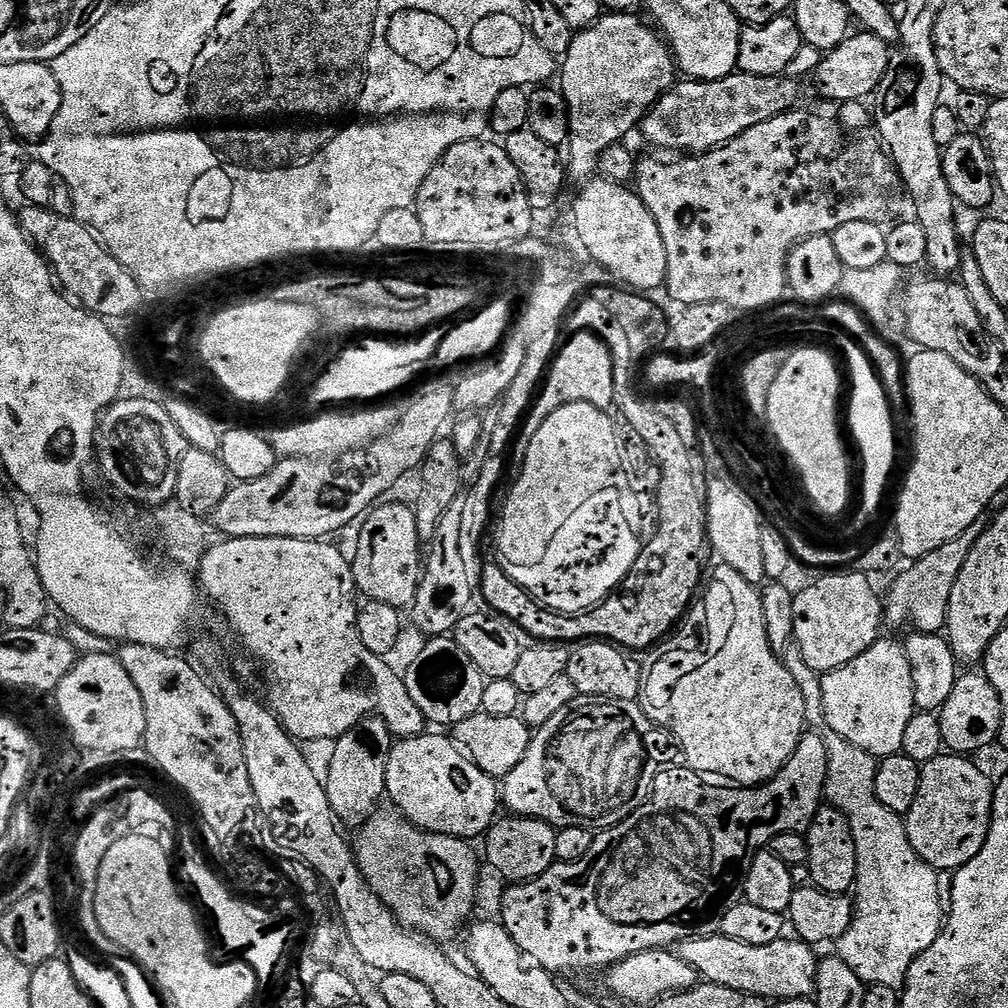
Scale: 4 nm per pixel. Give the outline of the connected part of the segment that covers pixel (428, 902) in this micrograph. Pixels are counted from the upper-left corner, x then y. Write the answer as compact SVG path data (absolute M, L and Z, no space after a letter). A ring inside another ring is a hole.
M377 811L359 829L360 836L354 840L354 851L358 857L364 883L372 889L387 908L391 908L397 921L405 928L427 937L433 942L452 940L473 919L472 903L476 900L476 875L480 868L476 865L476 852L467 839L459 836L443 836L437 832L426 832L408 823L395 811Z

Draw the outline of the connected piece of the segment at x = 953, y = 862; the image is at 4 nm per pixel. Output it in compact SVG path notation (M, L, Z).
M941 754L928 760L920 769L920 785L918 798L914 798L914 806L906 813L910 846L925 862L934 869L955 870L966 866L982 850L988 840L988 827L992 825L993 781L976 764L971 764L964 754Z

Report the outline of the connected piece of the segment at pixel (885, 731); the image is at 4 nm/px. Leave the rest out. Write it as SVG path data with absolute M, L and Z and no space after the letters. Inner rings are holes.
M883 637L844 667L820 679L820 707L826 728L877 760L899 755L904 748L909 723L916 713L913 672L903 645Z

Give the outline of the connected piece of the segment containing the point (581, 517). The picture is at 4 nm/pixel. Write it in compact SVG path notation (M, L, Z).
M574 402L562 406L562 410L554 410L554 414L550 414L550 418L546 418L545 424L538 429L538 434L534 434L534 439L530 442L530 450L526 450L526 462L522 466L522 474L518 479L511 481L512 489L508 492L504 513L498 520L498 526L502 530L500 548L504 548L504 556L508 556L508 560L512 560L512 564L534 564L534 566L522 568L522 570L528 570L528 572L524 572L524 576L522 574L514 576L512 572L506 572L506 570L500 570L500 572L504 573L504 577L507 577L507 580L516 586L517 591L523 592L524 596L527 596L529 603L540 608L540 612L544 612L544 558L552 556L550 554L552 546L549 546L549 542L552 542L551 539L554 538L553 533L558 532L558 544L564 542L558 548L566 556L564 560L560 558L558 574L584 574L584 576L586 574L608 574L608 588L612 592L615 592L620 583L628 577L634 562L640 557L642 536L640 540L637 525L633 523L629 528L619 528L619 522L608 520L608 566L604 564L604 556L602 556L602 560L598 558L598 562L602 562L602 566L594 564L594 556L586 544L586 540L588 540L586 538L586 520L600 518L600 508L580 510L578 516L570 518L573 510L583 504L588 496L606 486L614 486L614 488L620 486L622 498L625 501L629 499L626 494L628 483L625 483L624 472L620 467L620 457L624 452L620 446L620 436L616 433L616 424L608 415L609 413L605 409L595 408L586 402Z

